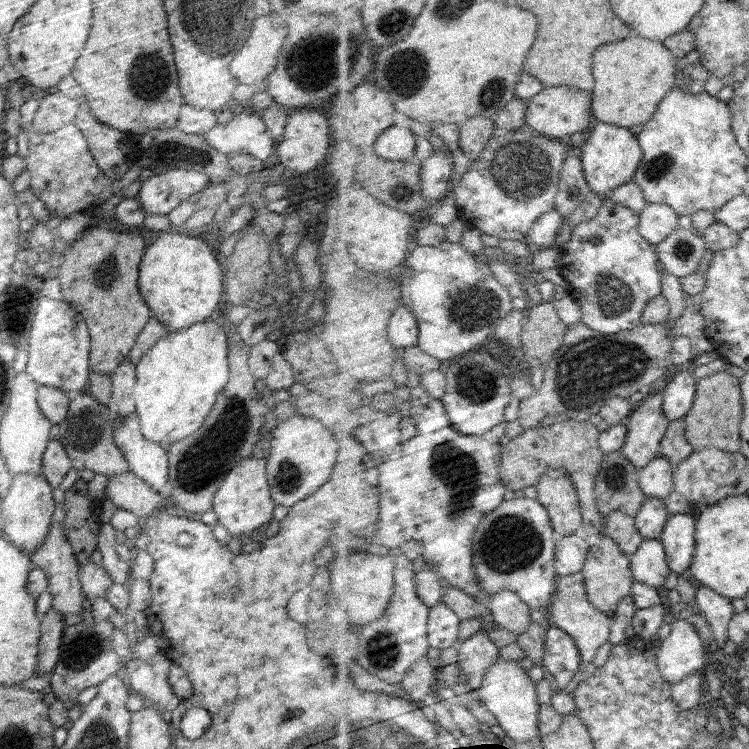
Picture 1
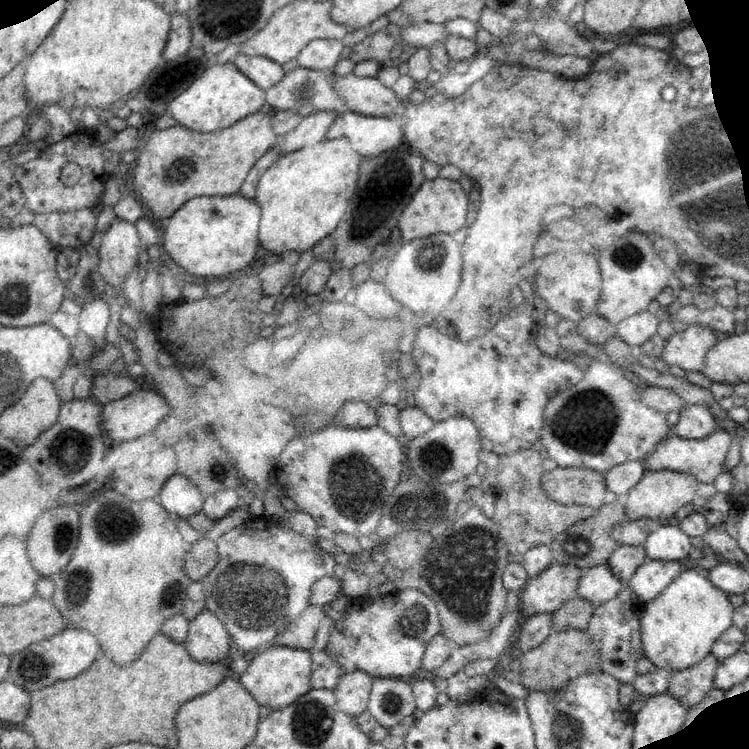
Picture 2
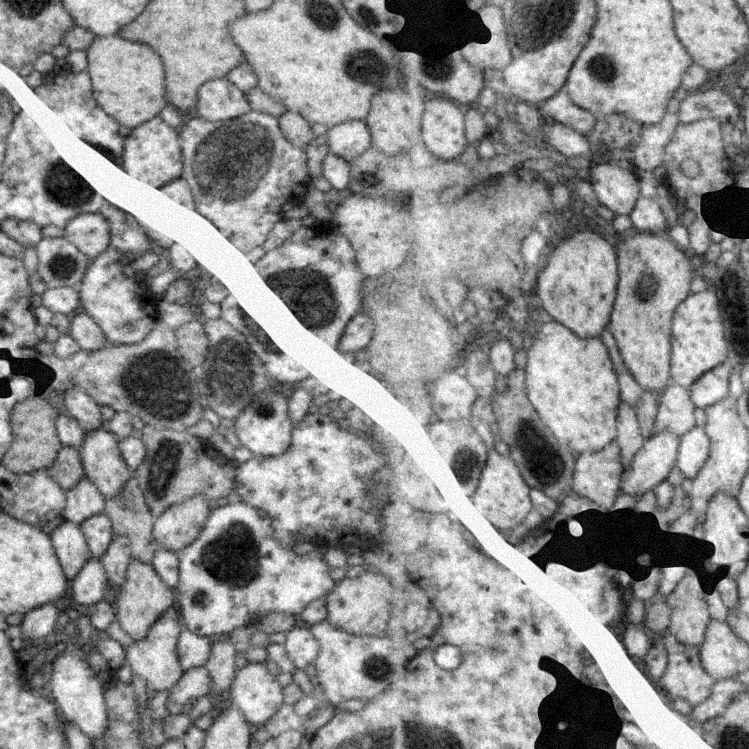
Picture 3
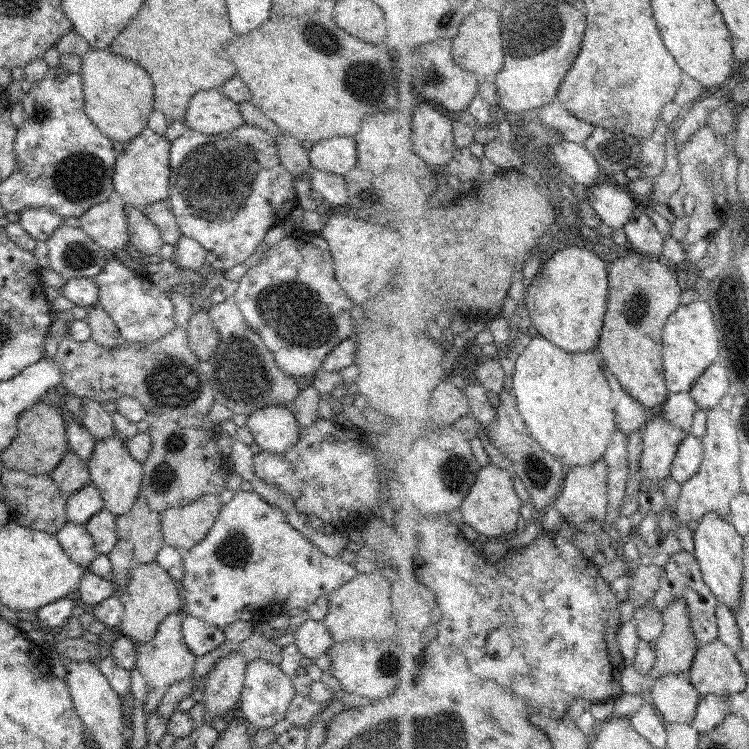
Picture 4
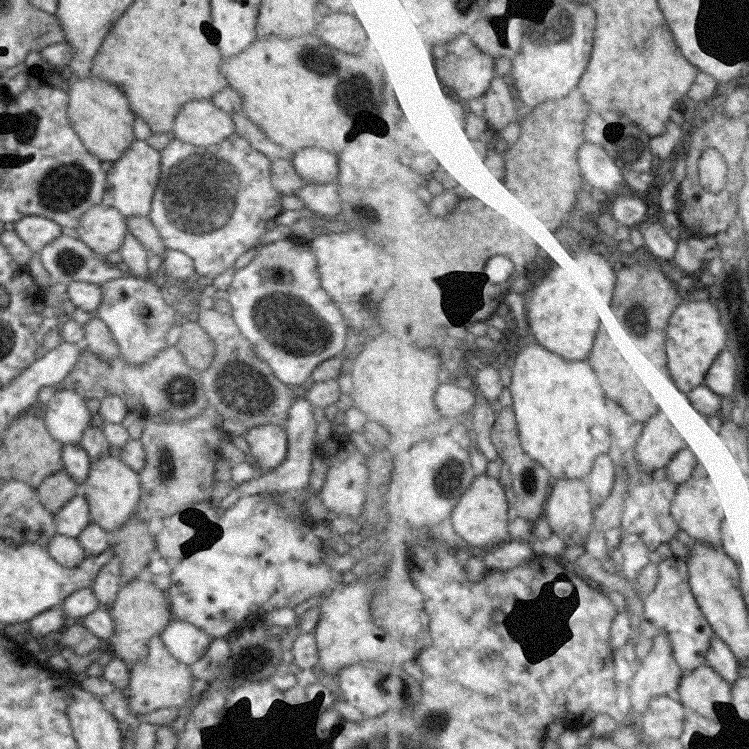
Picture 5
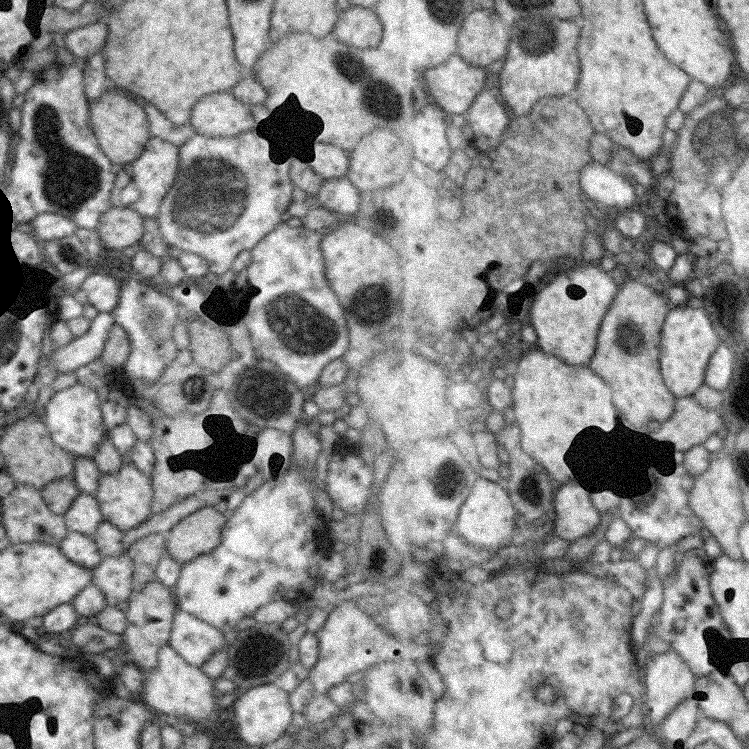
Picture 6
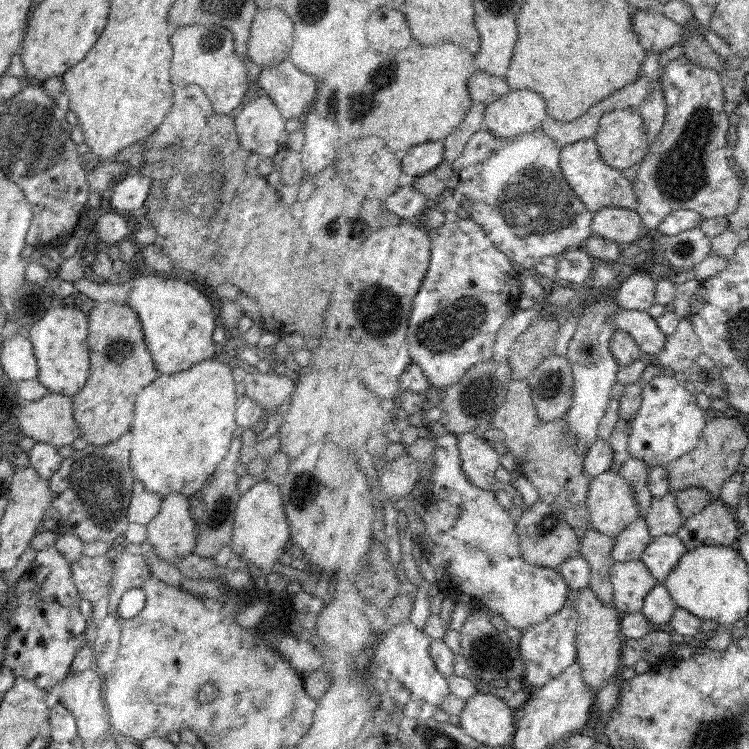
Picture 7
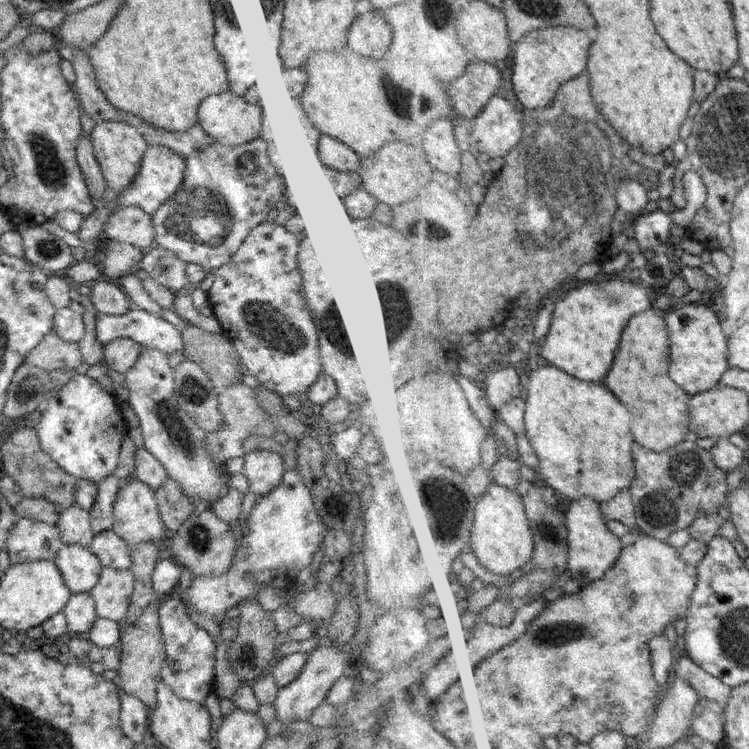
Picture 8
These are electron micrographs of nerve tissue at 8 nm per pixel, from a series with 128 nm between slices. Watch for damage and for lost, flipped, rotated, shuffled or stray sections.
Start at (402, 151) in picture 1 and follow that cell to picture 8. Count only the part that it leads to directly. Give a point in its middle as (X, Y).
(332, 154)

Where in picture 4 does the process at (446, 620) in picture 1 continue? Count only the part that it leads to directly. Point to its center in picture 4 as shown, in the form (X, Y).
(313, 640)

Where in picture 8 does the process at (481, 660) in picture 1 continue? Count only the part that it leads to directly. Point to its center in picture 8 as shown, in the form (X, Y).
(241, 735)

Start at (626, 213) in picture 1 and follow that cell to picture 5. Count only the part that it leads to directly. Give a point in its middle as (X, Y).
(136, 311)

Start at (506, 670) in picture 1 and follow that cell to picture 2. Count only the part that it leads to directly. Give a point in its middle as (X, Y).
(733, 358)

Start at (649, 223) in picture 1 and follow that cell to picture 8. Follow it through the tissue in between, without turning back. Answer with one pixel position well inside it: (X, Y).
(133, 225)

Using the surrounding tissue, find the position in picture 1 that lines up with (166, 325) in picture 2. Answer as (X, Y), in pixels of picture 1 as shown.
(241, 206)

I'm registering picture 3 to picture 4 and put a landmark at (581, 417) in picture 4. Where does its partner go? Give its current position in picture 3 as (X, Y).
(588, 410)

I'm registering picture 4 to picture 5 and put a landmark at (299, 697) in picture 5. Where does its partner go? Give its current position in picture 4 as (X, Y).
(307, 692)

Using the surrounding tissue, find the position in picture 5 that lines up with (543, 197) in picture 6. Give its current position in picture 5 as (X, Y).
(551, 192)

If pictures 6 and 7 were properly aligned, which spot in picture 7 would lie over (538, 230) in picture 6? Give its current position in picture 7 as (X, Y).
(210, 230)

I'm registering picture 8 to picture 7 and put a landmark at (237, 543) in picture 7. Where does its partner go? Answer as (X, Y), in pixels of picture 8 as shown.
(520, 540)

